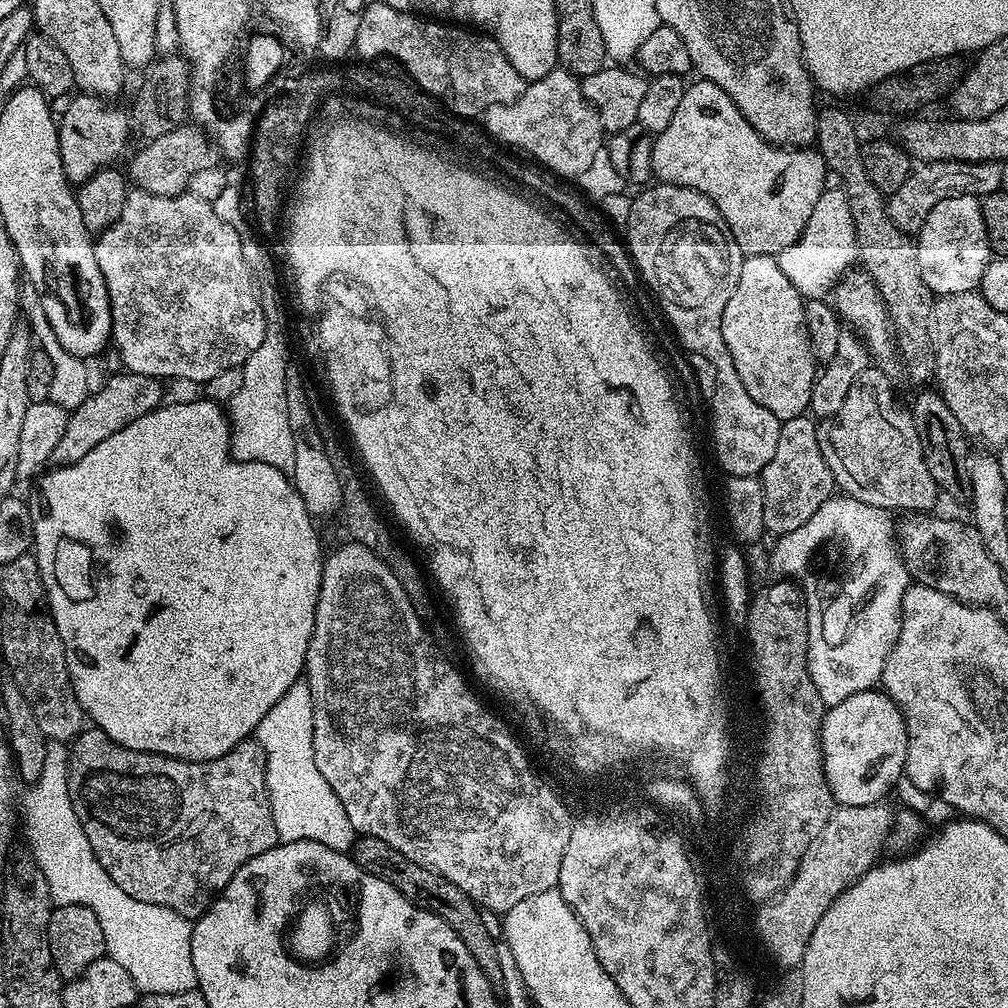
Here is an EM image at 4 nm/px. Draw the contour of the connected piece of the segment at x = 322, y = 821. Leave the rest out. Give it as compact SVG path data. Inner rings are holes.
M301 678L266 710L266 718L258 722L254 738L262 746L266 754L266 790L270 798L270 810L274 814L274 830L280 842L298 842L313 840L322 842L322 846L330 846L330 850L347 853L356 843L357 833L350 826L350 818L346 818L346 810L342 810L342 802L338 802L338 794L330 790L330 782L322 778L318 766L314 762L314 702L310 698L310 686L307 679Z

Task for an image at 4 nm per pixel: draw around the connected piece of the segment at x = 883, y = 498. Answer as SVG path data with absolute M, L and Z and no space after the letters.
M869 366L862 370L858 378L854 379L842 408L831 419L819 421L816 433L818 446L822 446L822 458L826 458L826 466L830 466L832 476L836 480L836 488L841 493L869 503L870 506L887 510L901 508L901 513L904 514L931 513L938 489L934 478L930 478L930 470L926 470L926 458L922 454L918 430L912 421L911 411L896 401L892 384L880 368L883 367Z

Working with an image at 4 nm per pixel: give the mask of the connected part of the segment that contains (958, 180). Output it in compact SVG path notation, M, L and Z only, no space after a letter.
M933 160L919 163L906 180L887 199L888 213L899 229L909 234L919 233L922 223L930 210L946 198L955 196L975 196L983 198L1005 187L1004 172L1001 165L994 161L956 161Z

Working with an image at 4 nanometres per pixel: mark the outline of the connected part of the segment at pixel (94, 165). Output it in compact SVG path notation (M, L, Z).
M76 94L68 102L64 113L59 113L58 116L58 146L62 154L62 170L69 184L79 186L86 183L92 175L117 163L115 160L123 154L124 147L128 144L129 113L103 96Z

